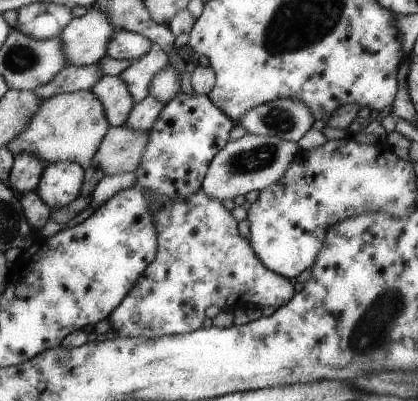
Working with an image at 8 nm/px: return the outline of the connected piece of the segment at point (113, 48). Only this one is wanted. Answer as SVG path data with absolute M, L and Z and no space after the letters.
M116 30L106 46L105 55L112 59L136 61L154 47L149 38L126 30Z

